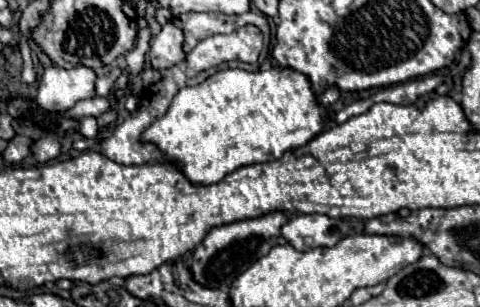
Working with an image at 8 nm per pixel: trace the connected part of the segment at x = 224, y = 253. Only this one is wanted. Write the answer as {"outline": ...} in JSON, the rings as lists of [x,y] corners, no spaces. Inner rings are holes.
{"outline":[[[275,211],[275,213],[267,213],[263,217],[257,217],[257,219],[235,221],[231,225],[221,225],[221,227],[209,229],[209,233],[201,241],[201,245],[197,245],[193,251],[195,263],[191,261],[191,265],[189,265],[193,279],[199,285],[211,287],[211,289],[231,287],[231,283],[245,269],[249,269],[249,265],[253,265],[253,261],[257,261],[257,257],[263,257],[265,253],[269,253],[269,249],[277,243],[279,235],[281,235],[281,225],[285,225],[285,221],[287,221],[287,215],[281,211]]]}

